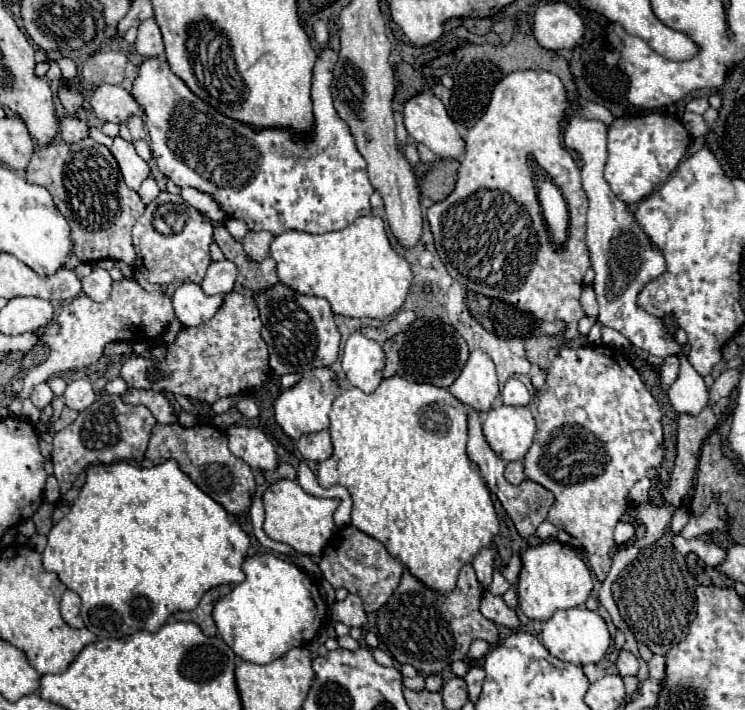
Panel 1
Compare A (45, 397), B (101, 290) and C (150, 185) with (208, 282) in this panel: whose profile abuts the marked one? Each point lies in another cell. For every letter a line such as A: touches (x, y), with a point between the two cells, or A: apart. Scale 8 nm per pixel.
A: apart
B: apart
C: apart

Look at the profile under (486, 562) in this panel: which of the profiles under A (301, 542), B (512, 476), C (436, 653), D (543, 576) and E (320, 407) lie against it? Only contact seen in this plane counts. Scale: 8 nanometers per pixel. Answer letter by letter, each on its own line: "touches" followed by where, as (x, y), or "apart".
A: apart
B: apart
C: touches (476, 577)
D: apart
E: apart

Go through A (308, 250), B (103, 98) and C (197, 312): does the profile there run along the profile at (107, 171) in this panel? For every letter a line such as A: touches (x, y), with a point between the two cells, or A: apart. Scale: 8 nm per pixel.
A: apart
B: apart
C: apart

